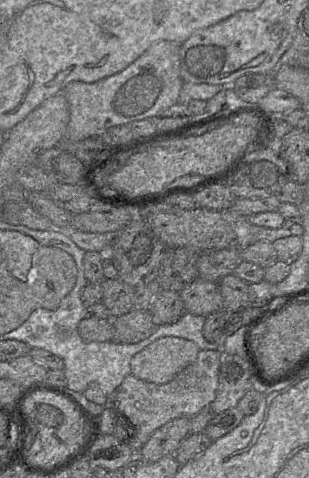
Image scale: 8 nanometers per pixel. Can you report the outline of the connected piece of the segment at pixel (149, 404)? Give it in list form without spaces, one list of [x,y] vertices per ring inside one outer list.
[[[200,350],[197,359],[166,384],[145,382],[130,374],[123,380],[115,392],[107,397],[104,407],[112,409],[114,413],[122,413],[136,427],[136,440],[130,443],[130,445],[138,451],[148,441],[151,435],[163,425],[177,418],[191,418],[209,407],[217,395],[220,360],[221,351]]]

